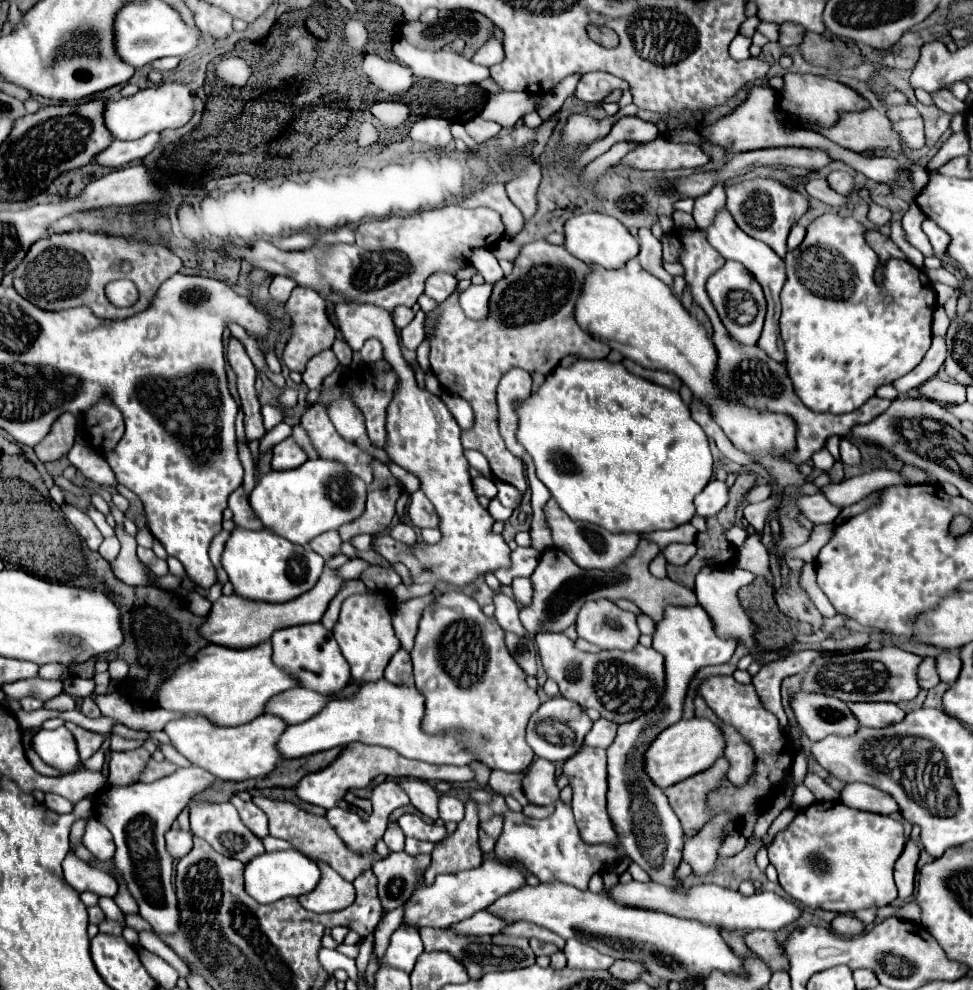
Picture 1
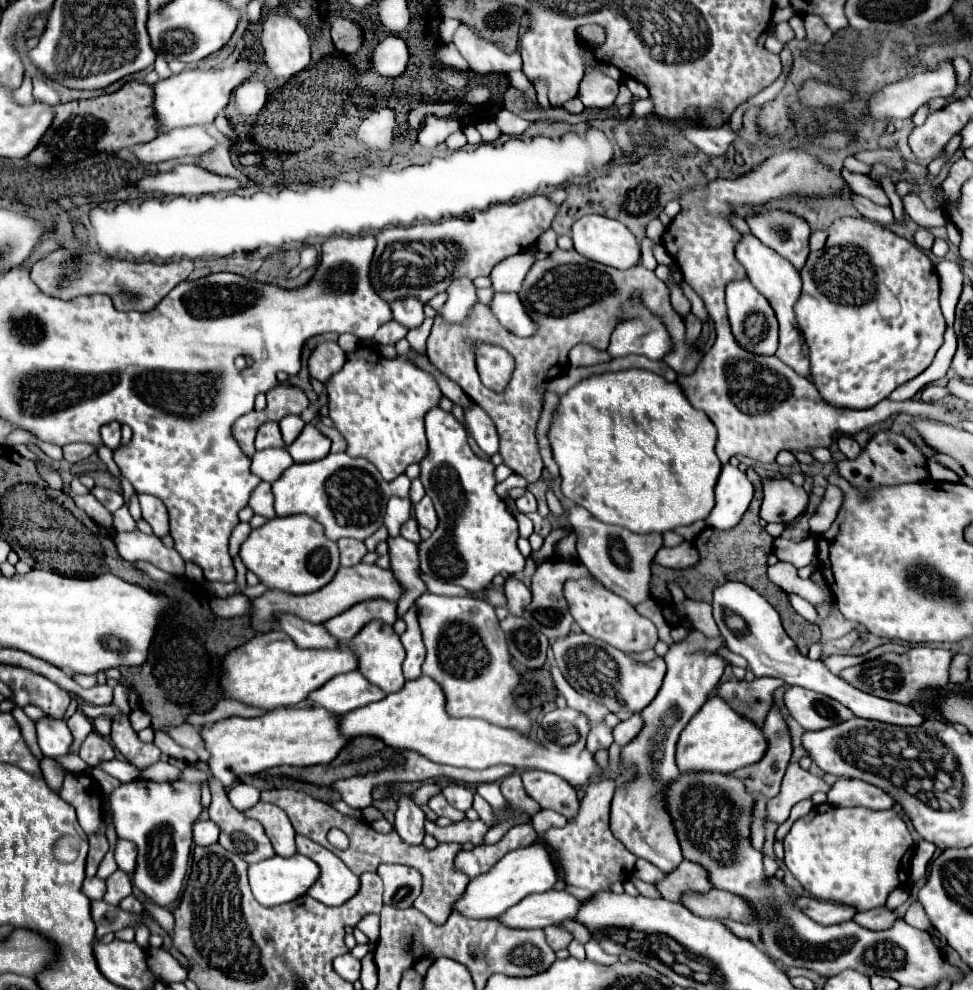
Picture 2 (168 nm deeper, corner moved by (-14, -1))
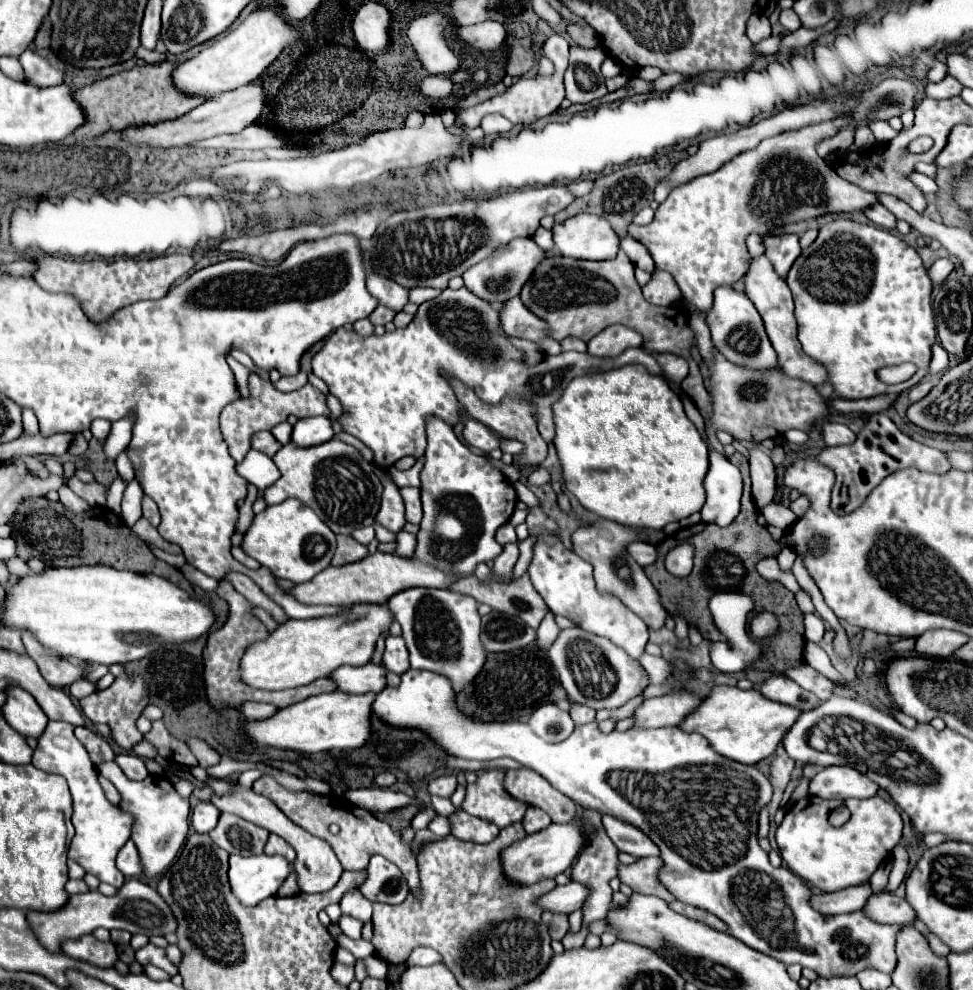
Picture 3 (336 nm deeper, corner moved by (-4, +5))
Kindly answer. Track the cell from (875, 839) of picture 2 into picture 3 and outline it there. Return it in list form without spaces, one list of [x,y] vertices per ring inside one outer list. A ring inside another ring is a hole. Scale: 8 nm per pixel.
[[[806,795],[792,805],[792,809],[784,815],[782,823],[776,829],[776,843],[780,847],[780,855],[790,867],[790,871],[826,893],[840,891],[850,885],[868,883],[870,875],[878,869],[878,865],[892,855],[892,849],[896,847],[900,837],[900,813],[892,803],[884,801],[878,795],[870,799],[844,801]],[[840,805],[846,805],[852,817],[844,827],[836,829],[828,823],[828,815]]]

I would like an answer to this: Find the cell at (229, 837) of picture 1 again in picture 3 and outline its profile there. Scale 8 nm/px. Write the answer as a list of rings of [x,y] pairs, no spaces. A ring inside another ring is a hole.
[[[222,813],[218,825],[210,833],[212,841],[218,847],[222,847],[228,853],[244,857],[260,855],[264,851],[268,835],[270,831],[260,829],[258,825],[230,813]]]

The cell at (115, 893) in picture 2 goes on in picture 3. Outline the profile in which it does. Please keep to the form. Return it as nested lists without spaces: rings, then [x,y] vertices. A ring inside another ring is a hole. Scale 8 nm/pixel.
[[[48,721],[48,727],[44,729],[44,735],[38,739],[38,747],[32,757],[32,765],[46,771],[62,775],[68,781],[70,795],[74,799],[74,815],[72,825],[76,829],[76,835],[72,837],[72,843],[68,847],[68,859],[76,861],[86,873],[96,875],[100,881],[114,885],[116,889],[124,885],[124,875],[116,867],[116,855],[120,847],[130,839],[134,817],[126,811],[122,811],[118,805],[112,805],[100,783],[98,783],[98,771],[94,763],[88,759],[88,753],[84,751],[84,745],[74,737],[74,725],[68,725],[64,721]]]

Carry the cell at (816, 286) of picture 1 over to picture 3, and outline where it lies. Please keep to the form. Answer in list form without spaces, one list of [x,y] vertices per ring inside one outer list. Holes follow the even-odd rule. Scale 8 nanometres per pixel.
[[[836,219],[818,231],[816,241],[794,261],[786,283],[792,291],[798,319],[798,339],[802,349],[828,367],[828,383],[842,399],[868,399],[884,393],[902,393],[928,375],[932,345],[936,343],[936,323],[932,311],[932,281],[914,247],[898,235],[860,225],[850,219]],[[914,363],[918,373],[898,385],[878,381],[876,371],[886,365]]]

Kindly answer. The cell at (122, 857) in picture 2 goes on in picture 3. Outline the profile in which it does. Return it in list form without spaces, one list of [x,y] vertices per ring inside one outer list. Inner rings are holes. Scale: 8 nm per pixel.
[[[128,841],[120,853],[118,853],[118,859],[116,859],[116,865],[118,869],[126,875],[126,877],[138,877],[142,875],[142,863],[140,863],[140,855],[136,851],[136,845],[132,841]]]

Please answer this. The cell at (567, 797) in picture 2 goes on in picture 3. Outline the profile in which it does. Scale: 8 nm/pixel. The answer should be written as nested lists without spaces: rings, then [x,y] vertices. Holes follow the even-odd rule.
[[[506,769],[504,789],[514,799],[548,813],[552,823],[568,823],[576,819],[576,803],[556,791],[542,775],[532,769]]]

